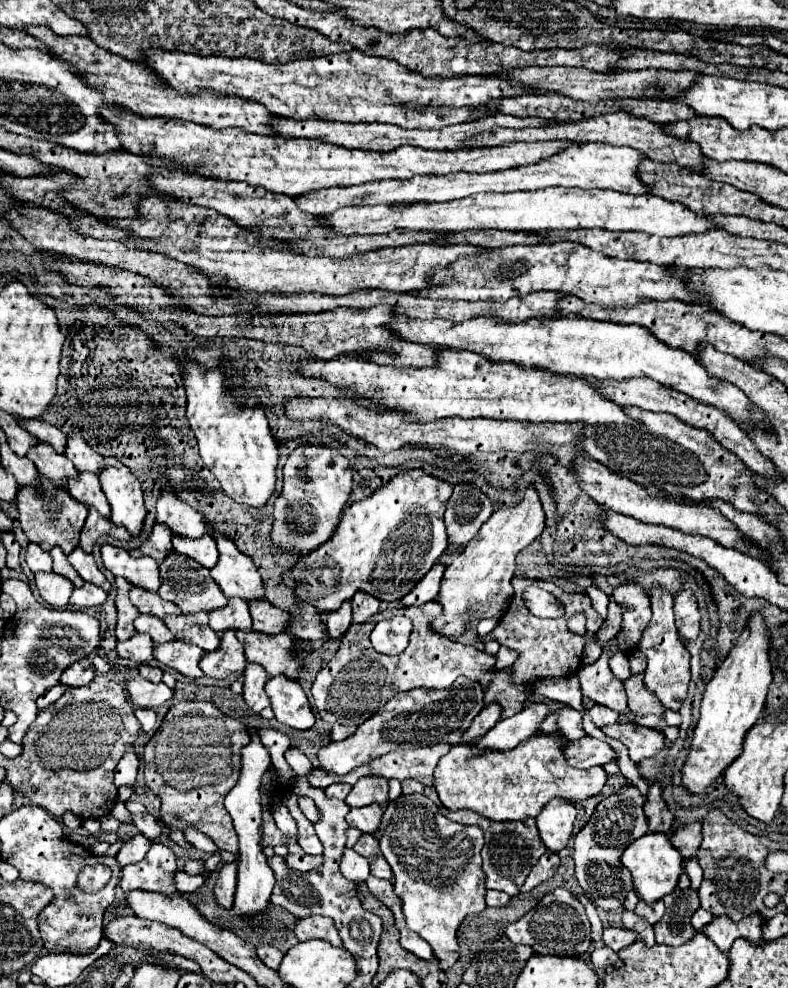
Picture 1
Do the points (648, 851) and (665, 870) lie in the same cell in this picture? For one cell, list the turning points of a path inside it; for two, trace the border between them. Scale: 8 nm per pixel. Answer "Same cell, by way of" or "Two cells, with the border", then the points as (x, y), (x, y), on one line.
Same cell, by way of (660, 866)

